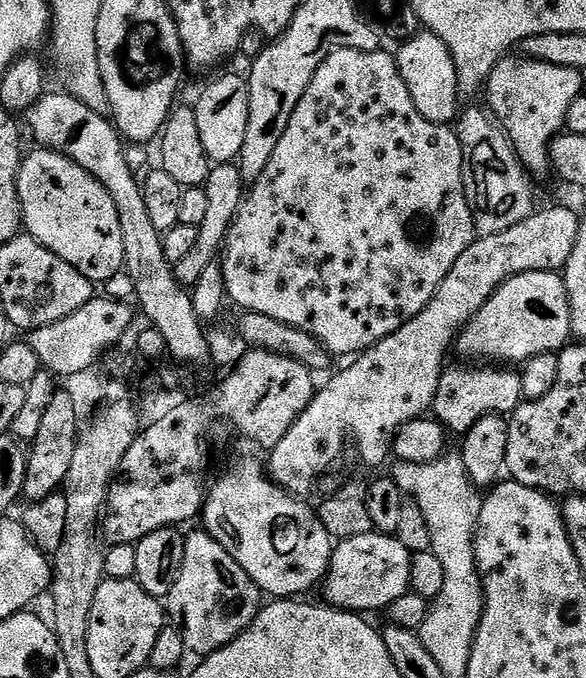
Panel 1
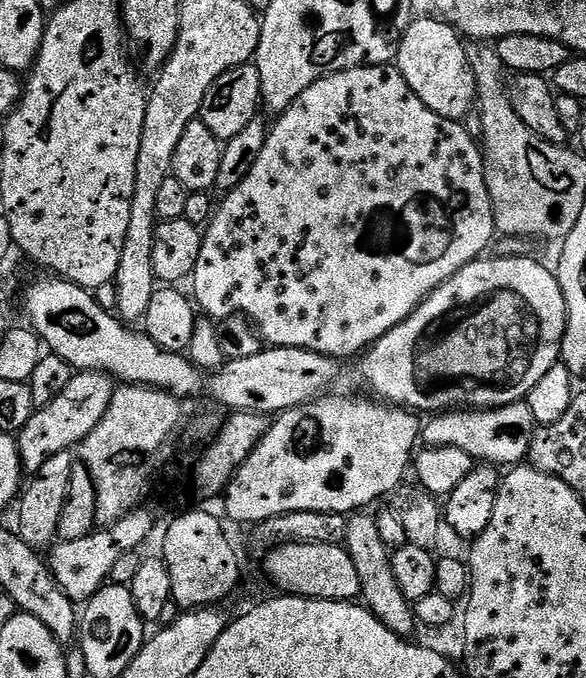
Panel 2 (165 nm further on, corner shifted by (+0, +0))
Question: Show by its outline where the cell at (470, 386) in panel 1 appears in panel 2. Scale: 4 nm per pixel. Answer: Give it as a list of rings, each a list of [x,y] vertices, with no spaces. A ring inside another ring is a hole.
[[[526,402],[507,404],[501,408],[479,410],[453,410],[432,414],[423,421],[422,440],[427,447],[454,446],[466,450],[473,461],[488,466],[520,466],[528,460],[528,451],[536,437],[538,425]]]

